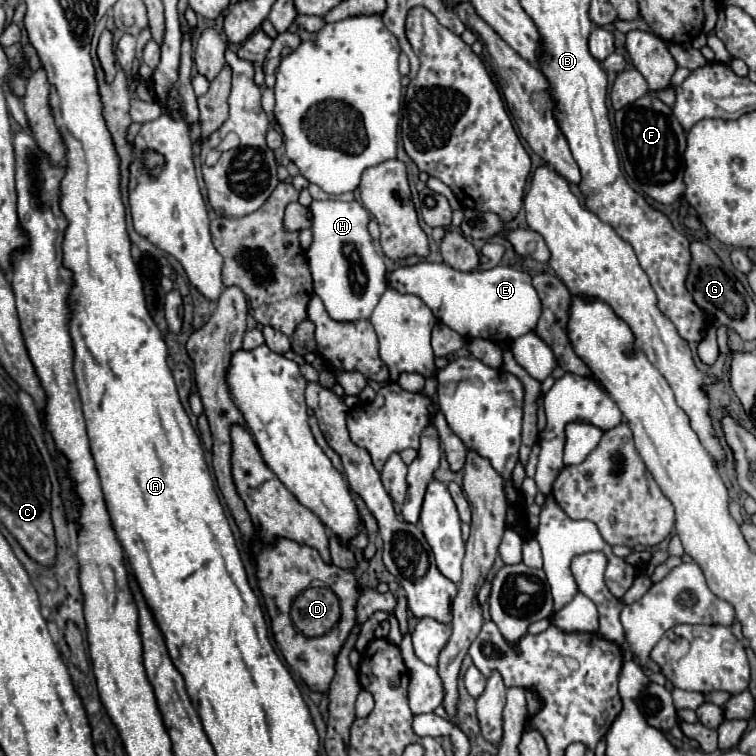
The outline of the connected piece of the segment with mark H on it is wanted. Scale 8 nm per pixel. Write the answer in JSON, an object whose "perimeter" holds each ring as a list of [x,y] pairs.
{"perimeter":[[[312,201],[312,243],[306,251],[314,279],[314,293],[324,301],[326,311],[338,321],[370,317],[378,299],[386,291],[386,267],[376,253],[368,233],[370,215],[358,201]]]}

